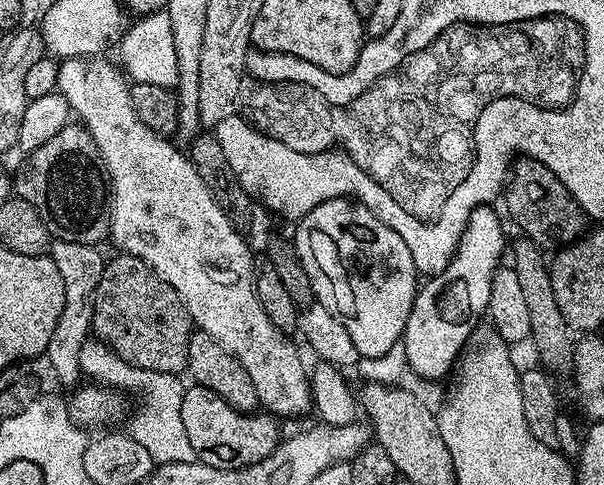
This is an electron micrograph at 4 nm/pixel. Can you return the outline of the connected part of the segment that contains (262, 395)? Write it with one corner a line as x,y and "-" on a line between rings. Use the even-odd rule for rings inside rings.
103,56
62,59
59,62
59,75
57,76
56,87
57,93
70,104
77,118
79,114
80,119
78,118
78,121
83,129
87,131
87,135
93,140
95,152
99,155
102,165
105,167
105,174
109,179
109,242
116,246
114,248
116,251
134,254
135,257
141,259
162,282
169,284
178,292
181,304
186,308
187,315
190,316
192,323
198,329
205,331
209,336
213,336
213,340
217,340
217,344
221,344
221,348
225,348
225,352
229,352
229,356
236,358
241,364
241,368
245,368
245,372
249,372
249,380
253,380
253,388
257,388
259,404
264,411
270,412
280,419
295,418
298,414
305,413
306,410
310,411
312,409
312,396
308,367
303,367
303,358
299,355
298,348
287,339
290,337
284,331
275,327
269,320
269,316
265,316
265,308
261,308
261,300
255,291
253,250
247,247
246,240
239,235
242,233
232,224
229,216
225,216
225,212
221,212
221,208
217,204
215,197
211,195
211,190
205,184
205,180
201,180
201,176
197,176
197,168
193,168
190,157
184,151
182,154
171,143
172,139
170,137
145,128
145,124
141,124
141,120
137,120
137,112
133,112
133,104
131,103
131,86
128,79
125,77
124,71
115,62
113,64
106,62
107,60

